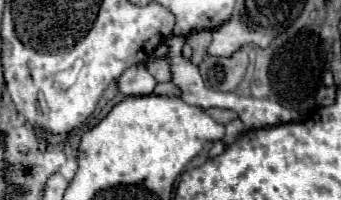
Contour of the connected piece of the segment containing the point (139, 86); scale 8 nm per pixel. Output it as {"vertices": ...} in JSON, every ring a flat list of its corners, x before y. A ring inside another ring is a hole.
{"vertices":[[132,65,120,75,118,87,124,95,150,95,156,87,156,79,142,65]]}

